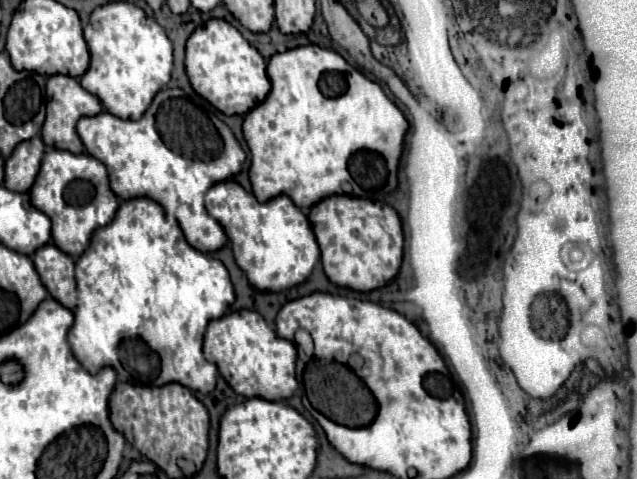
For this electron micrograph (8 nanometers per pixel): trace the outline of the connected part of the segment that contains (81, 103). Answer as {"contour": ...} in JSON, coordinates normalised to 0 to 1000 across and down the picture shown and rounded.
{"contour":[[[78,159],[72,171],[72,255],[66,263],[66,292],[72,305],[91,309],[91,313],[104,313],[104,317],[116,317],[116,322],[129,322],[132,317],[132,301],[126,292],[126,284],[119,280],[119,255],[129,242],[151,242],[157,238],[163,225],[157,217],[157,209],[135,192],[126,171],[113,159]]]}

